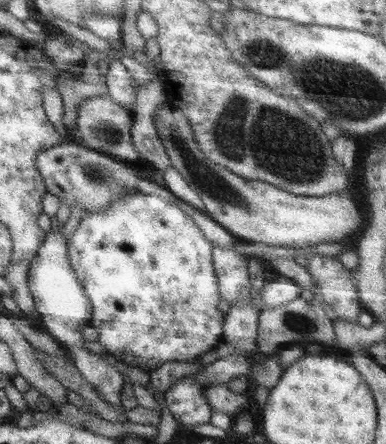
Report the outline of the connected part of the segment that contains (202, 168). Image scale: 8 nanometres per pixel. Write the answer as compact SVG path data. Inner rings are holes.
M168 100L161 101L153 119L171 166L198 193L206 214L234 236L250 243L304 249L322 242L340 243L366 226L366 213L352 198L355 187L326 196L296 196L263 181L241 178L202 154L191 122Z

